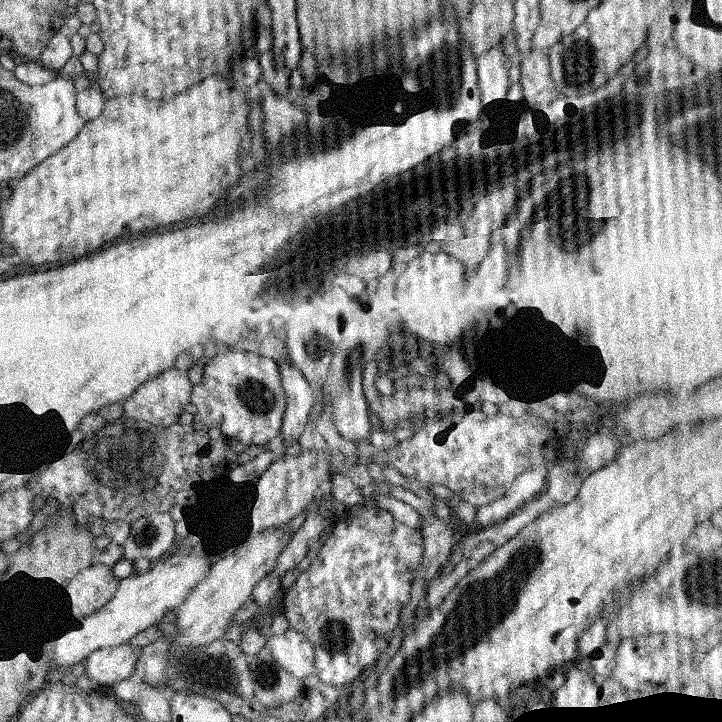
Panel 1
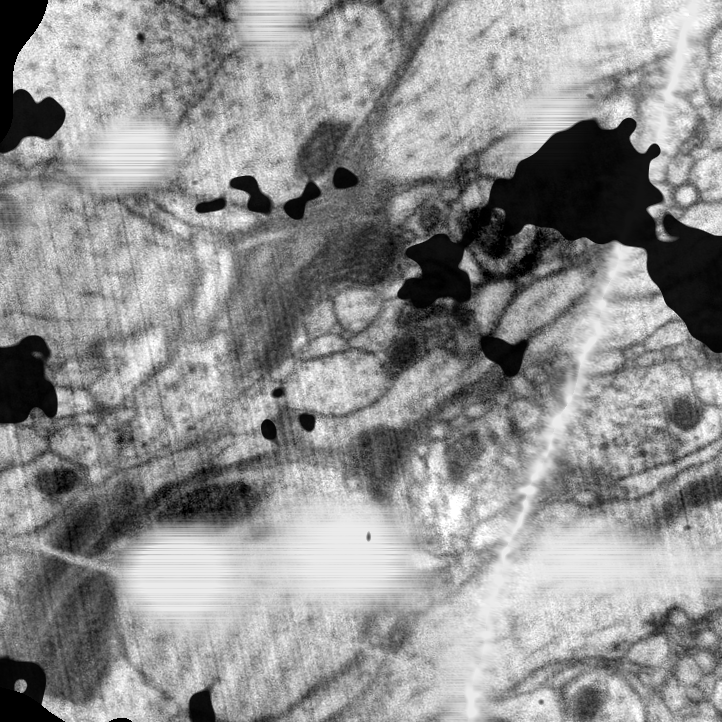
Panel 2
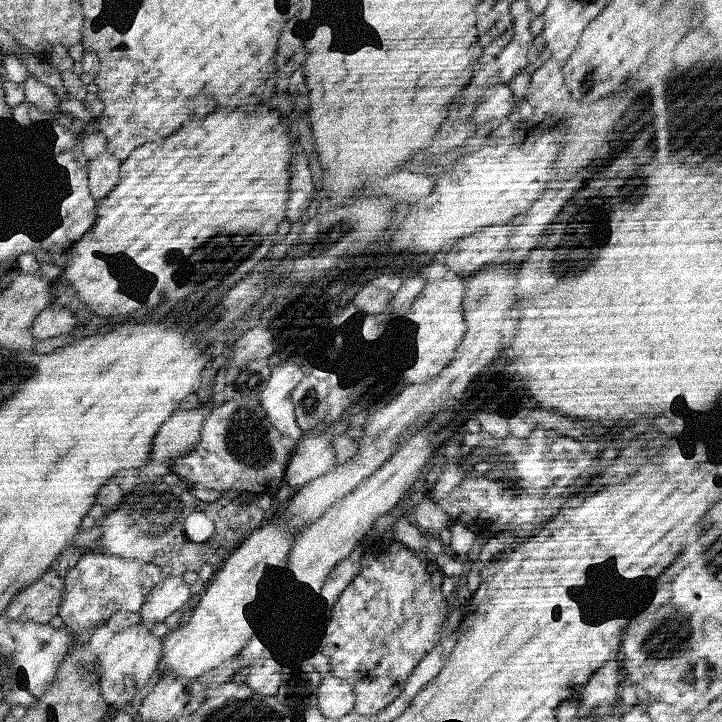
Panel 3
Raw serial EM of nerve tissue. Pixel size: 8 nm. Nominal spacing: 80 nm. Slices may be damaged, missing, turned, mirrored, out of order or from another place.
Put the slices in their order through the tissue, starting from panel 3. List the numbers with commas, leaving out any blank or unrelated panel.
3, 2, 1

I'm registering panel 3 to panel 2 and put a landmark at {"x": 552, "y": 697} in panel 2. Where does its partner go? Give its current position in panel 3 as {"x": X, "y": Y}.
{"x": 670, "y": 607}

